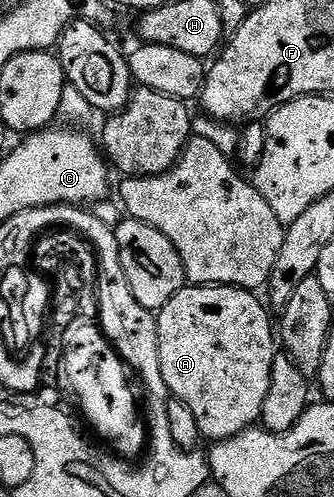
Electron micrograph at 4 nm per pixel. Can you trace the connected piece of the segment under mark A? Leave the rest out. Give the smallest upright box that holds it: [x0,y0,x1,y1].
[156,285,279,441]

